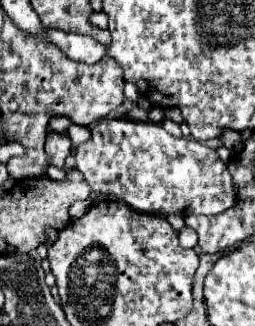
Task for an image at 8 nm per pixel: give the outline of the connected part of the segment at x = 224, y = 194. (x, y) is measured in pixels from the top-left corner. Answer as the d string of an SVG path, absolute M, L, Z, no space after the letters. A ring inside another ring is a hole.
M130 118L96 122L90 140L78 146L76 166L92 192L112 194L146 214L220 214L236 202L230 172L216 150L196 140L176 138L154 122Z

